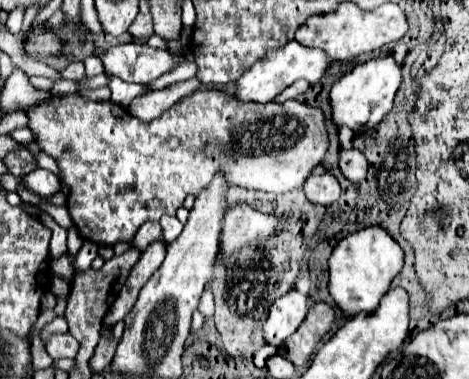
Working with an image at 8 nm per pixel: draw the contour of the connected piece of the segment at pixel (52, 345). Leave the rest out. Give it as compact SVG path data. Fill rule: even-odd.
M69 332L67 334L55 334L49 338L45 350L51 358L75 358L77 350L79 350L79 342Z

